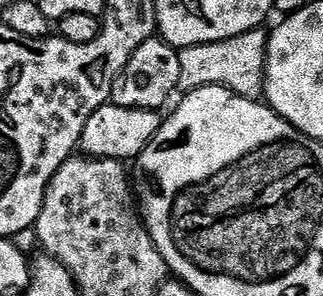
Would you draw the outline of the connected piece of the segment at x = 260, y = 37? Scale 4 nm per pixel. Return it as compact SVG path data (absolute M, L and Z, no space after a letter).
M260 27L253 31L245 31L245 35L237 35L233 39L180 49L181 79L179 80L179 89L184 94L189 94L194 89L220 85L242 97L262 98L268 36L268 30Z

